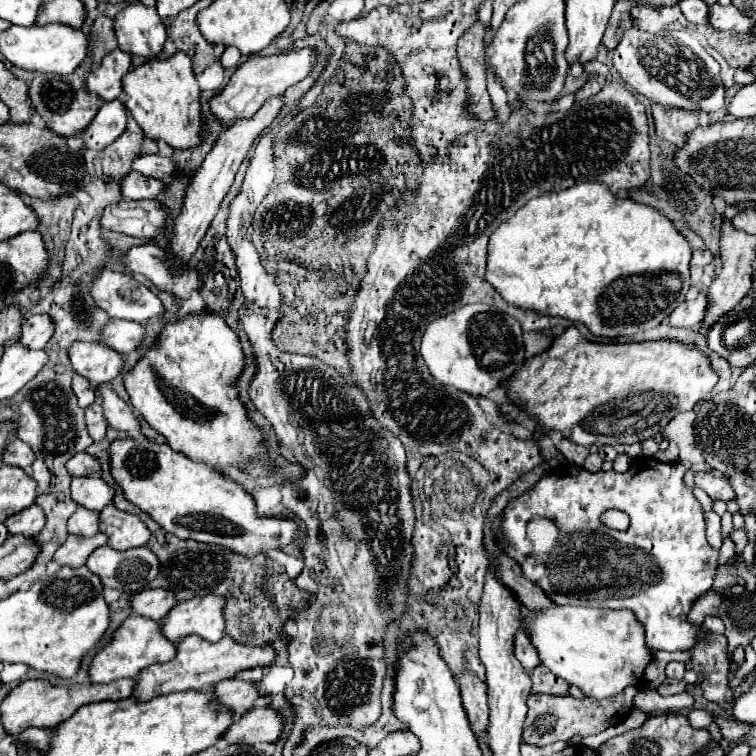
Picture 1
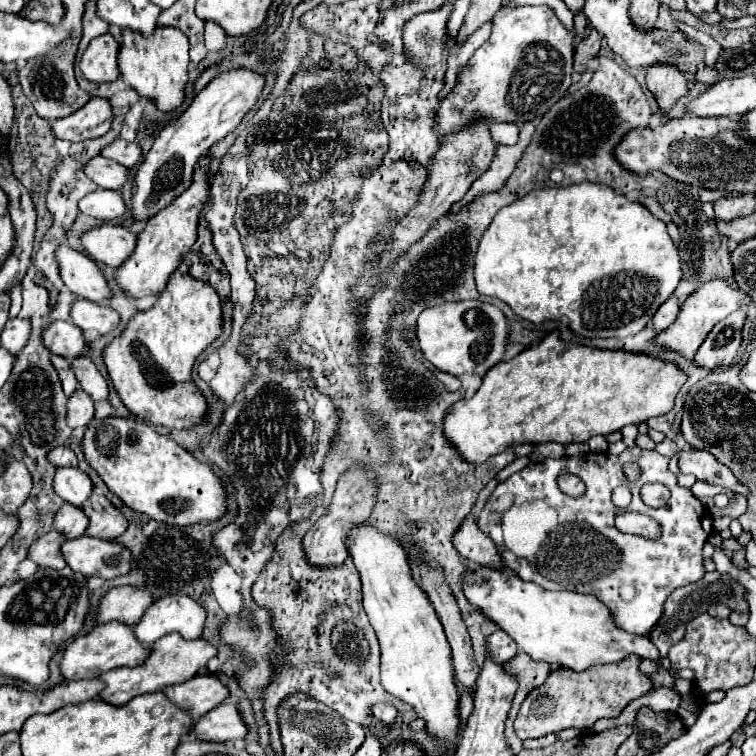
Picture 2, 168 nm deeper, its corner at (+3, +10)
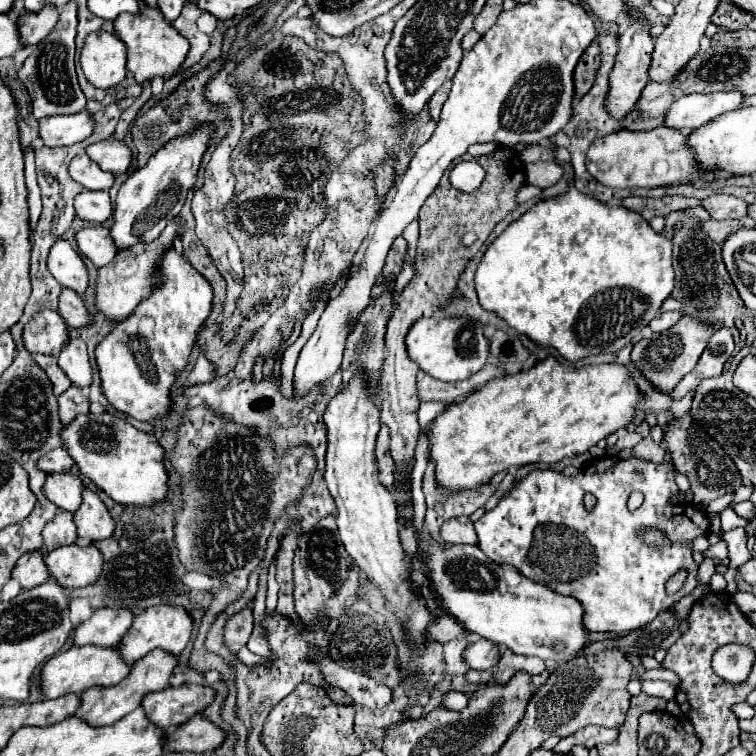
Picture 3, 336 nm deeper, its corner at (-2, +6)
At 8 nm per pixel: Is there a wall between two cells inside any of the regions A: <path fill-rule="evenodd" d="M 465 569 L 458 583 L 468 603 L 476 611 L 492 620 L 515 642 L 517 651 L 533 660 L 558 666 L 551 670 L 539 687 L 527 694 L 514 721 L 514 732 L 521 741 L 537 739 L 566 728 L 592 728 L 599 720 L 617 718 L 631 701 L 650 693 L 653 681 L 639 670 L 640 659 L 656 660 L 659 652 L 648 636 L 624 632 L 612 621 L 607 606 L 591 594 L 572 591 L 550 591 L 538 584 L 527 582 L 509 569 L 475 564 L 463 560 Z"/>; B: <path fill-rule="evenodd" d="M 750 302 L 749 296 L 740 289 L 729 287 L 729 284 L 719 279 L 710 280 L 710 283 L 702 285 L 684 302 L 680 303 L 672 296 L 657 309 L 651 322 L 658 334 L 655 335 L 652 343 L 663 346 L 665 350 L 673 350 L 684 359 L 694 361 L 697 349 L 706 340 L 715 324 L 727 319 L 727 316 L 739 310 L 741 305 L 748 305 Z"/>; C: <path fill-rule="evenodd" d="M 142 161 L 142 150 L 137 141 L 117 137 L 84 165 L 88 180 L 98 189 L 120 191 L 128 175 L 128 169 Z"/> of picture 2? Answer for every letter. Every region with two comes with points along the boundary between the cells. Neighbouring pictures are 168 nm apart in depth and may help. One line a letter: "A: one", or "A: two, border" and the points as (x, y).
A: two, border (640, 658), (630, 654), (618, 662), (594, 663), (581, 671), (558, 667)
B: two, border (681, 303), (674, 320), (666, 328), (658, 331)
C: two, border (100, 155), (118, 162), (127, 169)

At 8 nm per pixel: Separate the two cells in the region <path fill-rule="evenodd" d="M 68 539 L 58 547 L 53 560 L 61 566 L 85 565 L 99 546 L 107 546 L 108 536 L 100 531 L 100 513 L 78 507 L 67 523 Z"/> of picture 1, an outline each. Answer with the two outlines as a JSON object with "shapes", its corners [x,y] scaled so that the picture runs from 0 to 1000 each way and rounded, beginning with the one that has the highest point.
{"shapes":[[[[103,671],[89,692],[91,708],[124,709],[132,702],[132,679]]],[[[130,702],[124,709],[90,708],[87,717],[77,724],[70,741],[81,749],[112,747],[119,733],[131,722],[142,722],[143,709]]]]}

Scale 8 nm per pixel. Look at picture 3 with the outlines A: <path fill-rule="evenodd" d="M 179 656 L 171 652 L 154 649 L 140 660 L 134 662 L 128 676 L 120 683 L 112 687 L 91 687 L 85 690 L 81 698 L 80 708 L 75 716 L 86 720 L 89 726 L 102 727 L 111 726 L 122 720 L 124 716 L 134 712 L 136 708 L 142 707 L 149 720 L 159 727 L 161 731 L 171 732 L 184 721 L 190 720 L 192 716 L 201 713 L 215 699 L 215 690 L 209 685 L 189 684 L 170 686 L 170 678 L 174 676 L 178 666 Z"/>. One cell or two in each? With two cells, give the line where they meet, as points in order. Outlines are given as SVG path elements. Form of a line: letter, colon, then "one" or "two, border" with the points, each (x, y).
A: two, border (171, 687), (149, 692), (140, 701), (141, 706)

